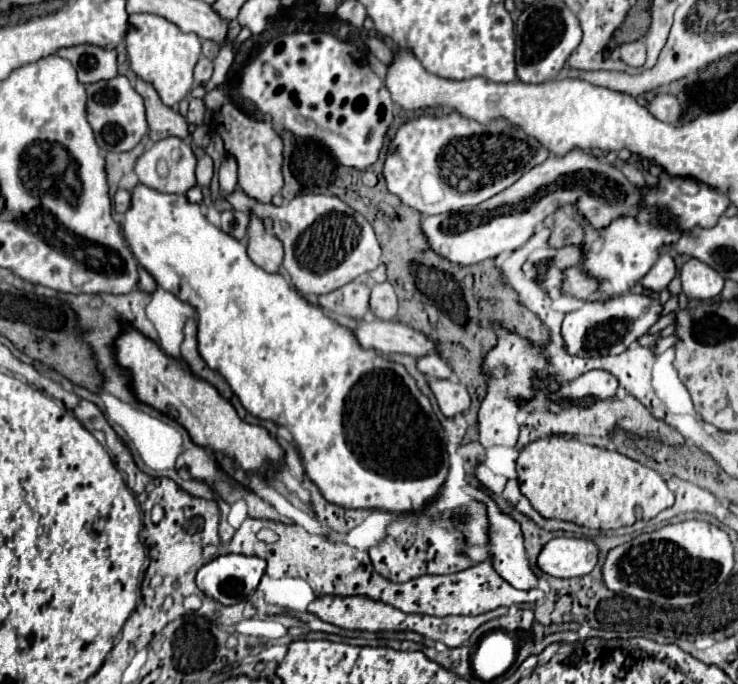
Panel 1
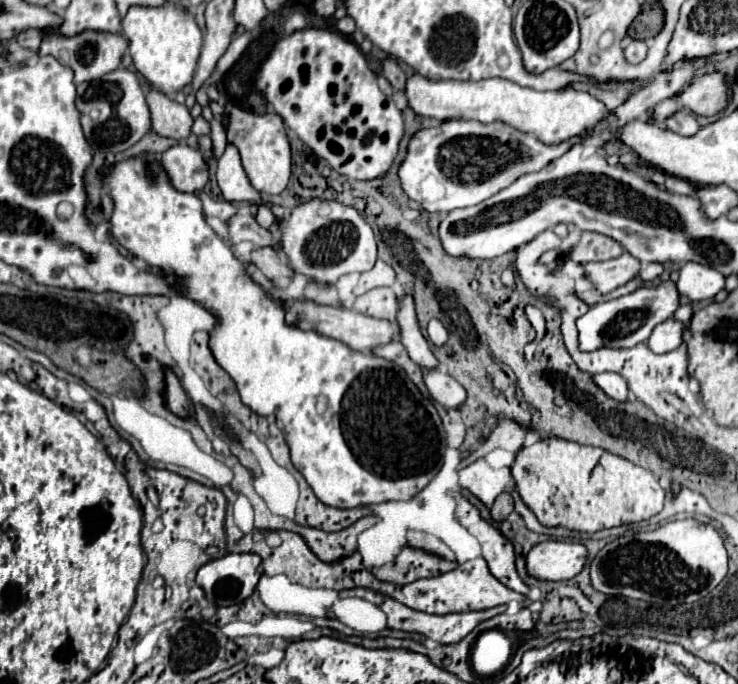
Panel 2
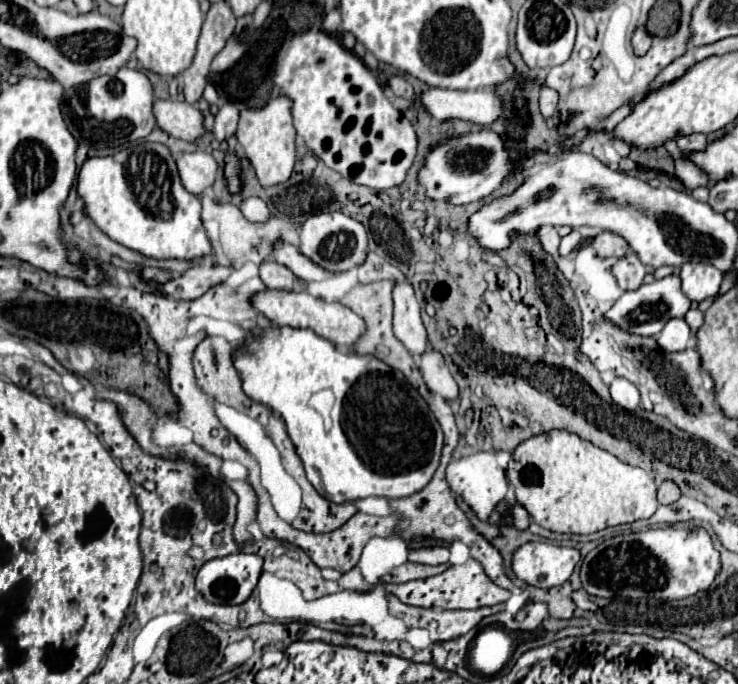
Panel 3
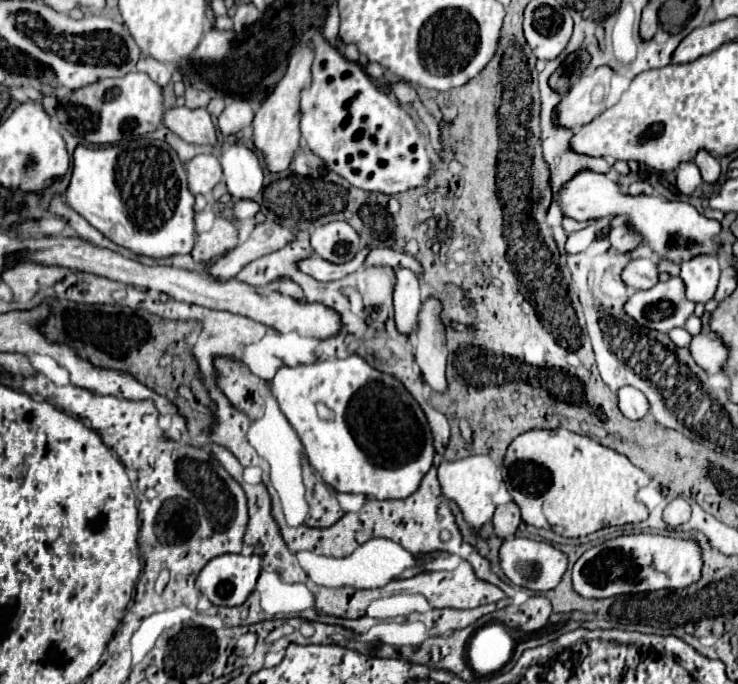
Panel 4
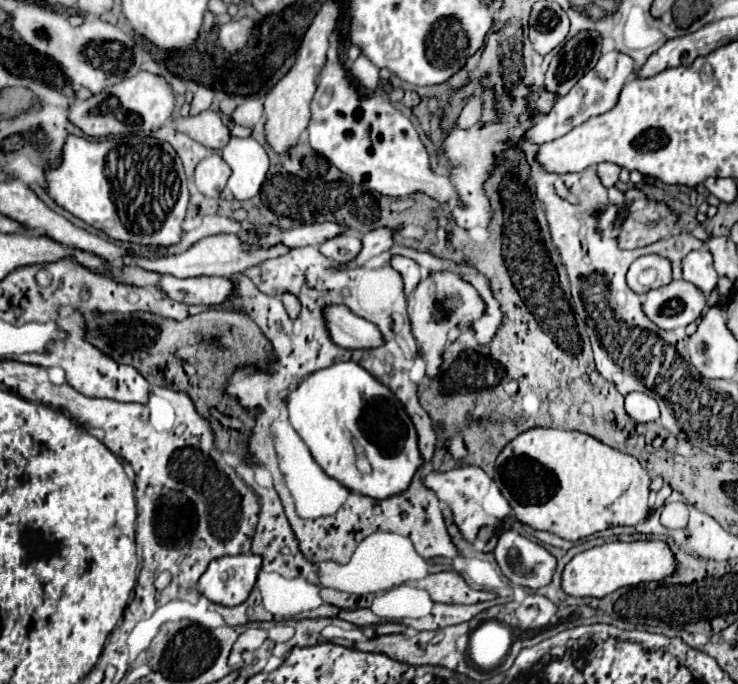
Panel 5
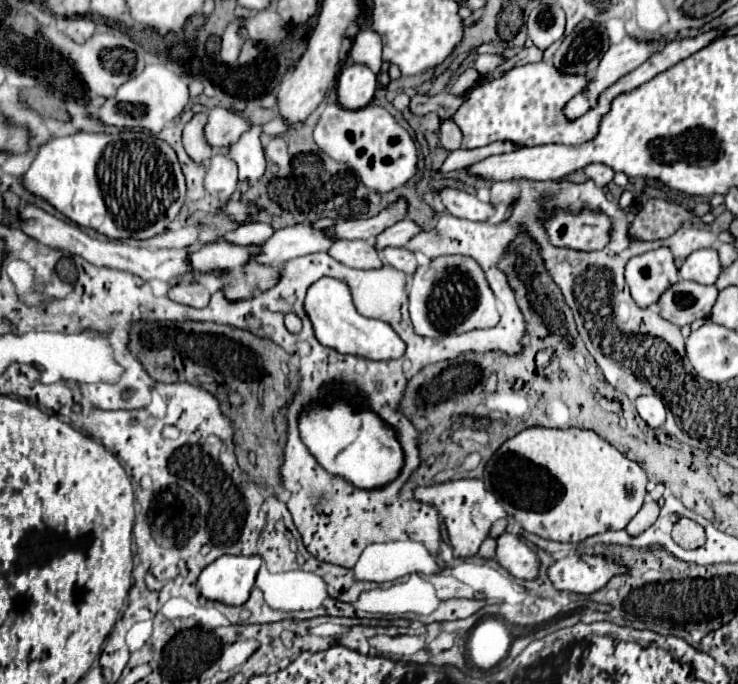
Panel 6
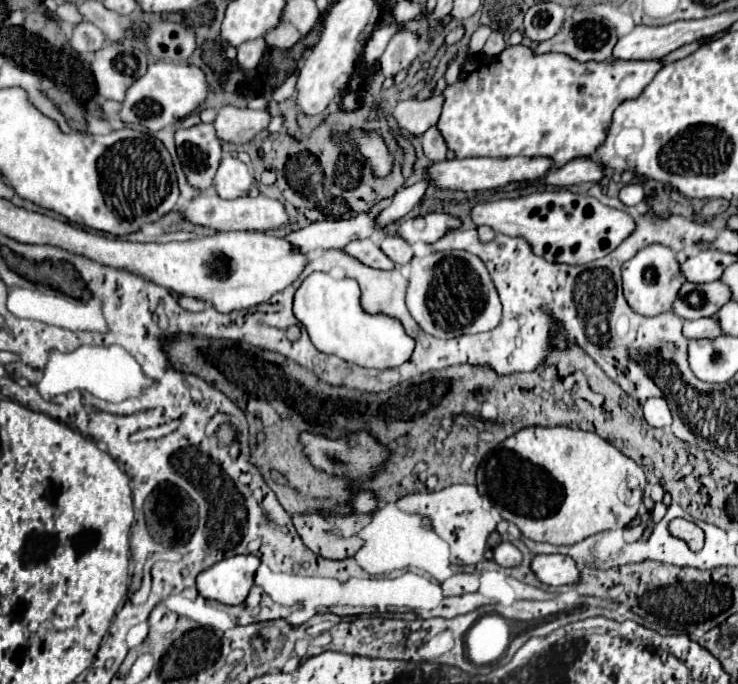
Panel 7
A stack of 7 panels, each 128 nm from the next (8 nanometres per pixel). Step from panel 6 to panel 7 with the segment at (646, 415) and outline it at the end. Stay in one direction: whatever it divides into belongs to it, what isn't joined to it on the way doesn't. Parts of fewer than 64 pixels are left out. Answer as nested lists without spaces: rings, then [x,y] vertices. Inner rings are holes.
[[[648,398],[644,404],[644,418],[650,426],[654,428],[662,428],[666,424],[672,422],[672,416],[670,416],[670,410],[666,406],[666,400],[664,398]]]

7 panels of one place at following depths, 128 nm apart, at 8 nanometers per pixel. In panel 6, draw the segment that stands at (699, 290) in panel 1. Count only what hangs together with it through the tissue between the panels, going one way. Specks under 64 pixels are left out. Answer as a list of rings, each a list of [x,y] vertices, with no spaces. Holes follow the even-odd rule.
[[[714,248],[692,252],[680,268],[680,276],[684,280],[692,280],[698,284],[714,284],[718,274],[720,274],[720,262],[718,252]]]

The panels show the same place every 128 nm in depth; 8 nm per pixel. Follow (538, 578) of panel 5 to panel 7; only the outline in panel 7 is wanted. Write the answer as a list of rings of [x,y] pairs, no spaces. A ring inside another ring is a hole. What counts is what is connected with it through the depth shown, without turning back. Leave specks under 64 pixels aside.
[[[502,540],[494,548],[494,562],[504,568],[516,568],[522,564],[522,552],[508,540]]]

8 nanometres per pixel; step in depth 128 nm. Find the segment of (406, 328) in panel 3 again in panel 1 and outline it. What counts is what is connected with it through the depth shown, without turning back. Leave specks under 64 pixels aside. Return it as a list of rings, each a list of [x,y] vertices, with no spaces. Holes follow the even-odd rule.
[[[424,356],[418,360],[418,370],[430,378],[450,378],[452,368],[440,356]]]

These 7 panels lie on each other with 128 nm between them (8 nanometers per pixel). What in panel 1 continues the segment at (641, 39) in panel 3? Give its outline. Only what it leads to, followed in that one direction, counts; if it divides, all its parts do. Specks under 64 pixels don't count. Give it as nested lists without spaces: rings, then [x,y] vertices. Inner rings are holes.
[[[636,40],[620,46],[620,60],[626,62],[628,66],[642,66],[646,62],[646,46]]]

